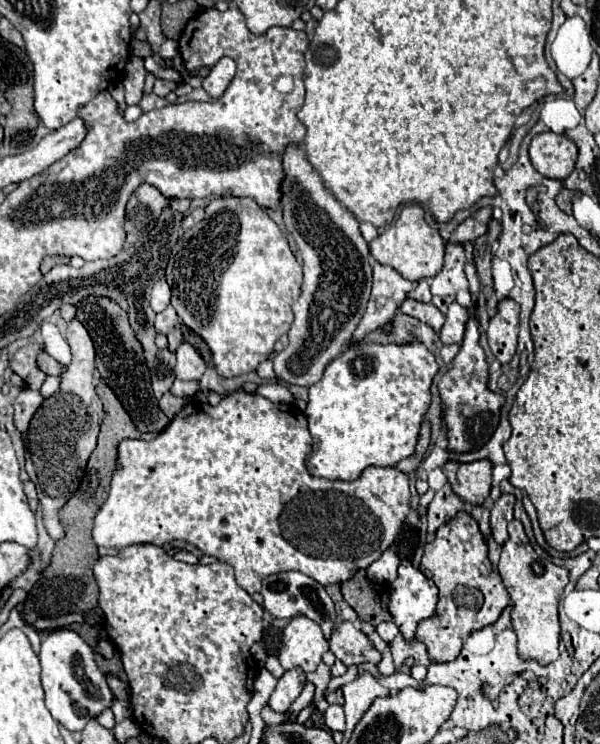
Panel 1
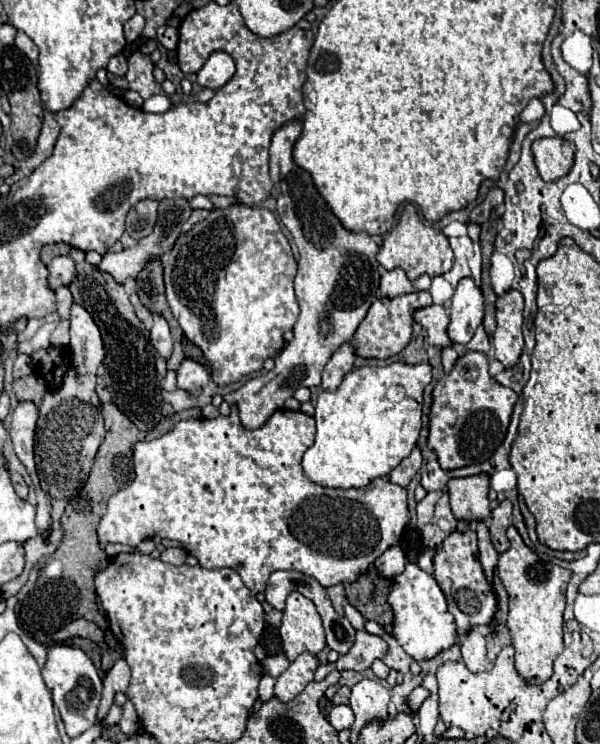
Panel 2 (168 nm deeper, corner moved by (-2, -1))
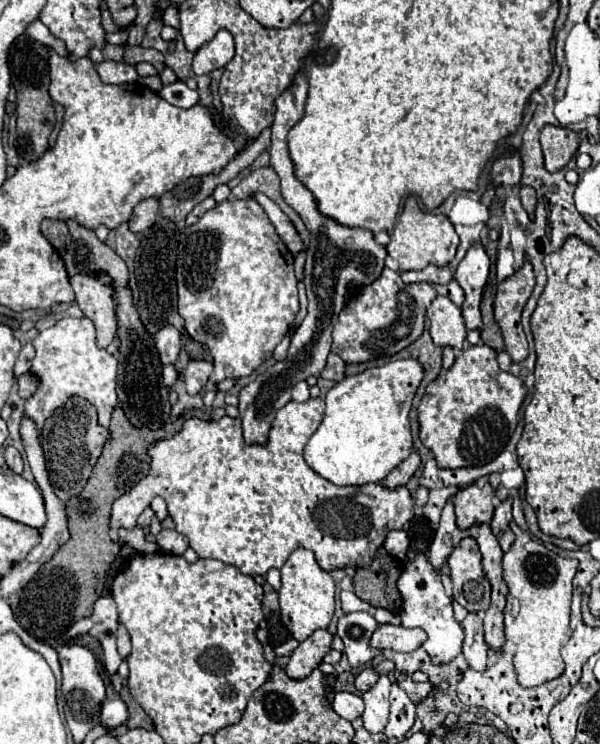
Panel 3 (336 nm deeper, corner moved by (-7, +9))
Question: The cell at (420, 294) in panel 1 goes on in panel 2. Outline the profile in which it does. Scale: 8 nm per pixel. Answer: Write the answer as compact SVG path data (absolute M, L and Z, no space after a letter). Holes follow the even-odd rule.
M416 291L416 293L408 293L408 295L400 295L394 299L376 299L372 303L372 307L368 309L366 319L360 323L358 331L352 337L352 343L358 349L358 355L362 357L378 357L378 359L388 359L390 355L400 353L412 335L412 311L420 309L420 307L428 307L432 305L432 297L428 291Z

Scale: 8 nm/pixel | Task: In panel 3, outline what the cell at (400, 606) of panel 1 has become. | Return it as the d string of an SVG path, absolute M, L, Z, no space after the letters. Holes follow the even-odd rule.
M425 555L413 557L407 565L403 575L397 581L397 587L403 595L403 611L401 611L401 625L403 627L421 627L429 639L423 643L423 649L429 653L435 665L445 665L461 653L463 643L463 629L453 617L451 599L447 597L439 573L427 561Z

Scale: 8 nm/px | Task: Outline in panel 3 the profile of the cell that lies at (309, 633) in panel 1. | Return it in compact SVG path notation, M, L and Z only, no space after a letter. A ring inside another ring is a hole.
M295 549L289 555L281 567L281 589L277 593L281 619L295 639L305 641L313 631L329 625L335 609L335 583L333 577L319 567L315 555L309 549Z

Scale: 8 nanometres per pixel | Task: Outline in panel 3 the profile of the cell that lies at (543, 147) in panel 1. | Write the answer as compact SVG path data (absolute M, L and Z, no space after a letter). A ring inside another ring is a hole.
M545 125L541 131L541 145L545 155L545 169L553 173L563 169L571 161L571 157L577 153L579 137L575 131L567 127Z

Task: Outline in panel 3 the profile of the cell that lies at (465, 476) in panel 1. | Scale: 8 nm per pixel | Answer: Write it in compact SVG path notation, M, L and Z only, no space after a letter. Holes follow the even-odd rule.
M489 483L485 487L477 487L477 485L463 487L453 497L459 529L469 529L471 525L489 523L493 517L493 495L495 489Z

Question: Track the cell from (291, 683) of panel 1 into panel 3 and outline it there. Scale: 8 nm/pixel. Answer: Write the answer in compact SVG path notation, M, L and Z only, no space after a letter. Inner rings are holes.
M317 629L313 635L309 635L301 645L291 653L291 661L285 667L287 675L293 679L305 679L319 663L323 661L323 655L331 649L333 635L327 629Z

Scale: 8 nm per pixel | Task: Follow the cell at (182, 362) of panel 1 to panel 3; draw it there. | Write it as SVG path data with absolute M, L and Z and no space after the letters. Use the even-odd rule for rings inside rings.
M191 359L187 369L185 369L185 375L183 375L187 393L189 395L201 393L203 387L207 385L207 381L209 381L211 371L213 371L213 365L209 361L195 361L195 359Z

